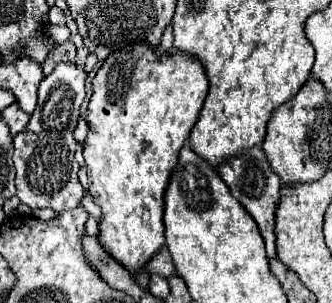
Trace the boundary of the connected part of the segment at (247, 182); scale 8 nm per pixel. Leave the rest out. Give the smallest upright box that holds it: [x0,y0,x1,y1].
[218,147,280,259]

